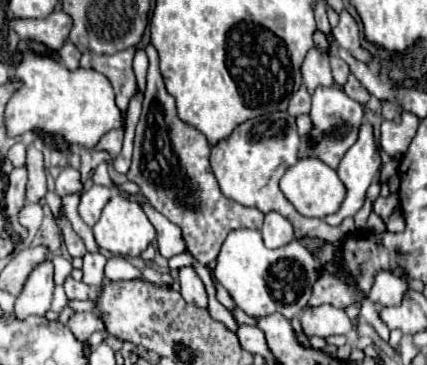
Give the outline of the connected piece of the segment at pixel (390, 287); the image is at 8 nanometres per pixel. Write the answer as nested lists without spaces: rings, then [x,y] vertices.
[[[377,271],[367,297],[379,305],[399,305],[403,299],[403,289],[407,289],[407,283],[403,279],[393,277],[389,271]]]

